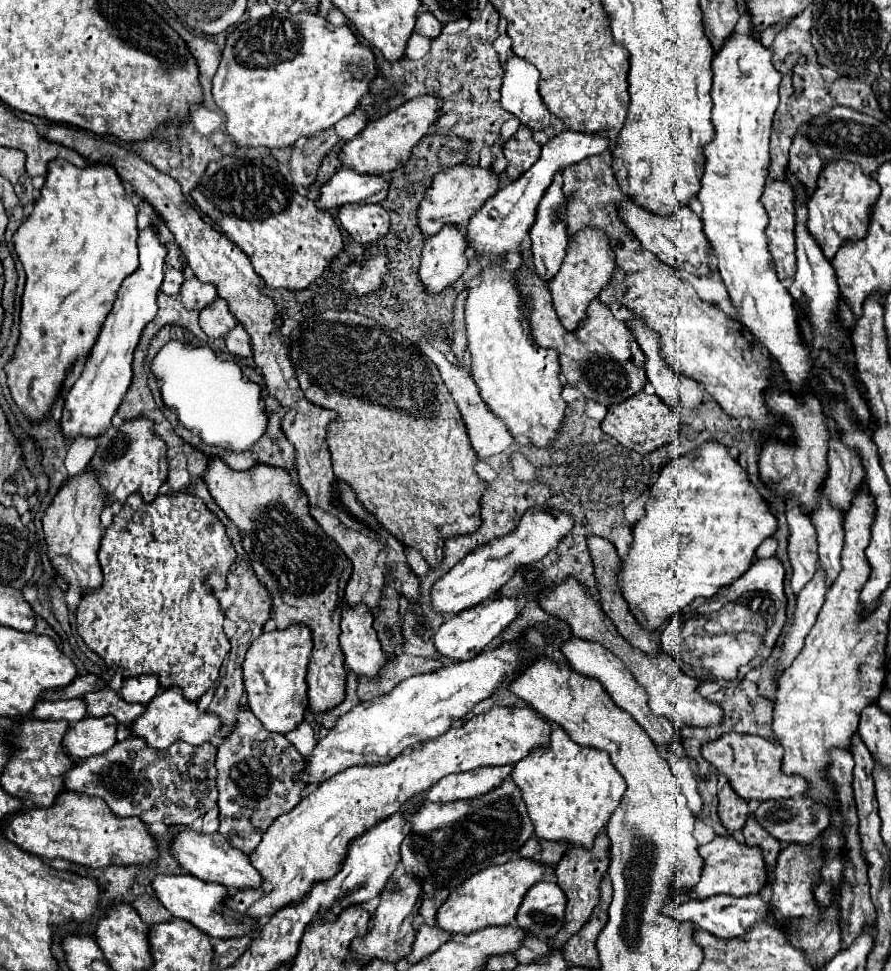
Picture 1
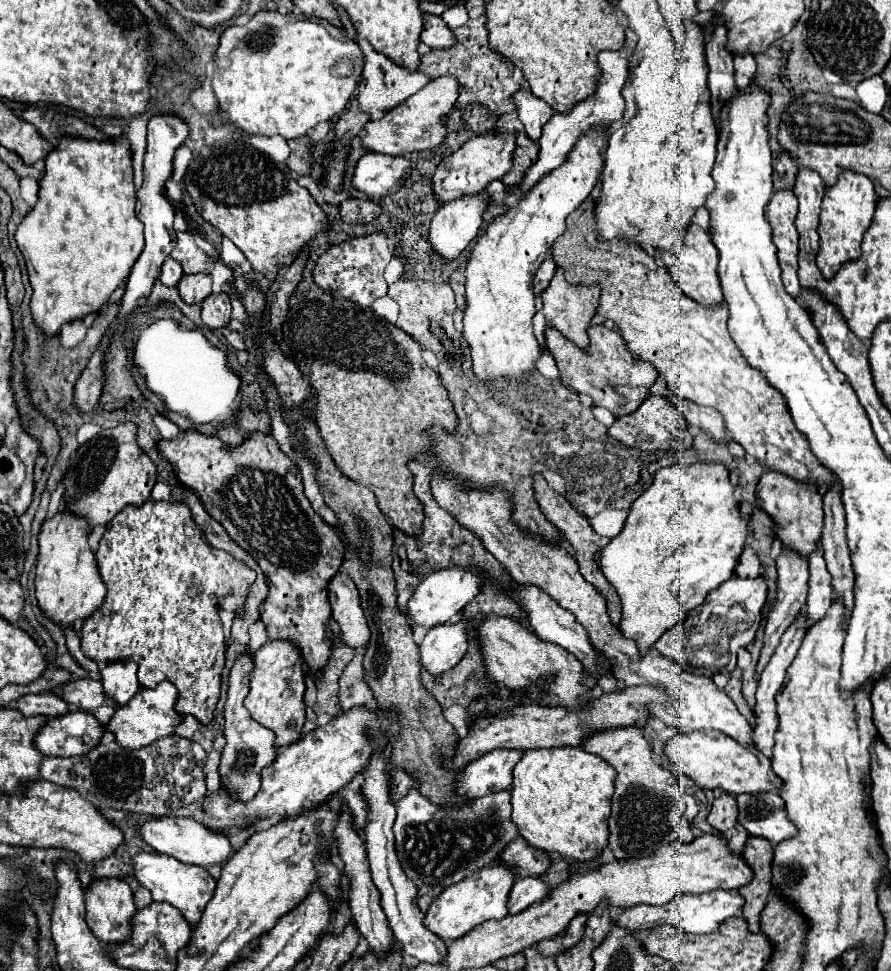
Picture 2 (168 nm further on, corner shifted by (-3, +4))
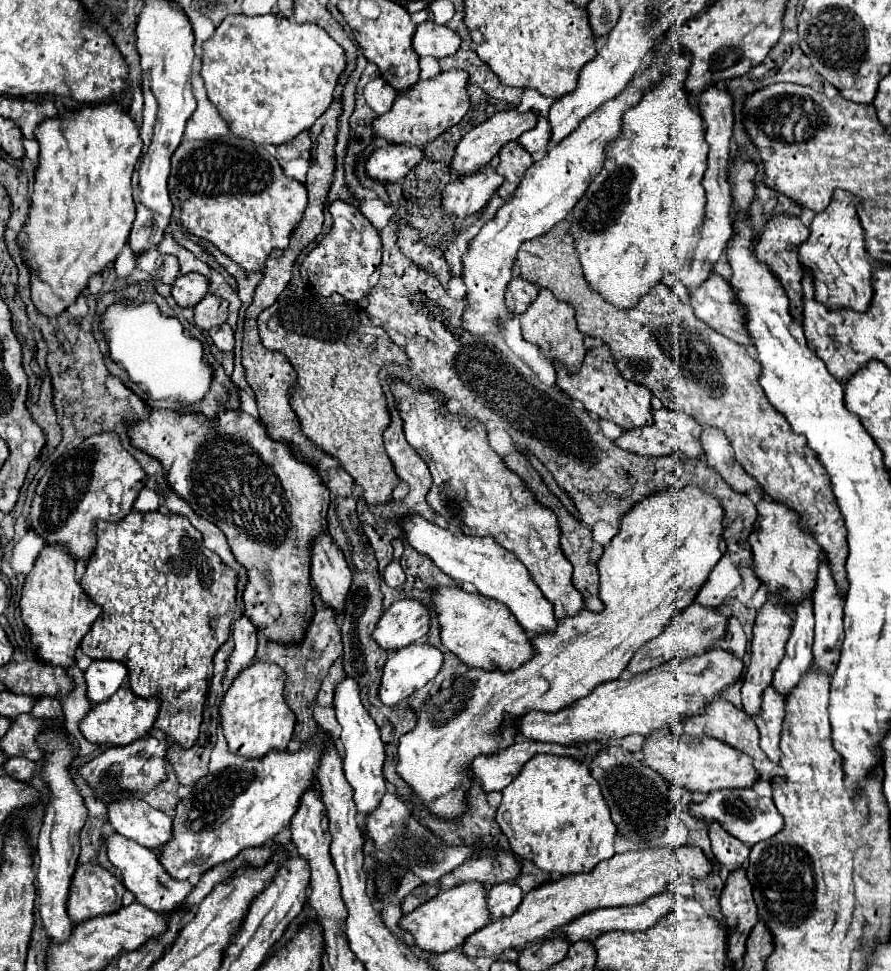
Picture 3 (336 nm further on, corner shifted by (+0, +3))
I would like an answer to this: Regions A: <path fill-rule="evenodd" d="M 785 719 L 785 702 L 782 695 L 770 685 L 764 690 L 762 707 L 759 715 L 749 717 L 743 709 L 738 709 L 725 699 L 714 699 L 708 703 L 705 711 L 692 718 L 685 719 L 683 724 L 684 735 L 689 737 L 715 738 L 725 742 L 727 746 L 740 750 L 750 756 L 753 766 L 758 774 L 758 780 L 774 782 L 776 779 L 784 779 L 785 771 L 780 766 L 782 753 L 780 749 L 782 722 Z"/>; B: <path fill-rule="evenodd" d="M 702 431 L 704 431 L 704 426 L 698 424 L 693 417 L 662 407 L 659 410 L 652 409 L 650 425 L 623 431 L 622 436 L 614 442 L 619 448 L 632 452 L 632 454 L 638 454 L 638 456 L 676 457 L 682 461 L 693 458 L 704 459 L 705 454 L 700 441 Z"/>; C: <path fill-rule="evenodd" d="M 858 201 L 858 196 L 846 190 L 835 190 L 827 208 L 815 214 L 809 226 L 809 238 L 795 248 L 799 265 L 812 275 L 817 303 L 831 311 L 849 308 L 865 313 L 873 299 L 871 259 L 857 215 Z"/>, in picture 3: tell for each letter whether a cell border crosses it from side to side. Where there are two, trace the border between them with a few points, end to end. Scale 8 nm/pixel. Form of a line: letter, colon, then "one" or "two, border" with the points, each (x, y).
A: two, border (753, 717), (752, 720), (759, 734), (760, 748), (772, 761), (779, 764)
B: one
C: one

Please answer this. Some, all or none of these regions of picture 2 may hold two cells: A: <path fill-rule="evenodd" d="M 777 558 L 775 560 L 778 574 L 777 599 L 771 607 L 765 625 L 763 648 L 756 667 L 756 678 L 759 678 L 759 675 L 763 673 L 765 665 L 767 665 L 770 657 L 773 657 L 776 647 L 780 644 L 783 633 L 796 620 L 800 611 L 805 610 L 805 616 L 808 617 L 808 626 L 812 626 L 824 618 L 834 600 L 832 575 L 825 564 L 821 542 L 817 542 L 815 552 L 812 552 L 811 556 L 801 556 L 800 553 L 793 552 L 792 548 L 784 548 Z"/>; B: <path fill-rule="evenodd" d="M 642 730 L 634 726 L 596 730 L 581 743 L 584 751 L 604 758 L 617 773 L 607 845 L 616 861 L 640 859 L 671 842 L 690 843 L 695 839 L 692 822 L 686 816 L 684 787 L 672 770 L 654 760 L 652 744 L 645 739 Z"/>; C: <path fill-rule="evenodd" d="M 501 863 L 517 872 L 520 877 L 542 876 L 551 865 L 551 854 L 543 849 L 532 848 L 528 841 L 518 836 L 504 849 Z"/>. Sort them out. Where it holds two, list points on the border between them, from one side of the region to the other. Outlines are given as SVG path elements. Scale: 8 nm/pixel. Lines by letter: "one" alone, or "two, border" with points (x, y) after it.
A: two, border (808, 556), (808, 588), (803, 609)
B: one
C: one

